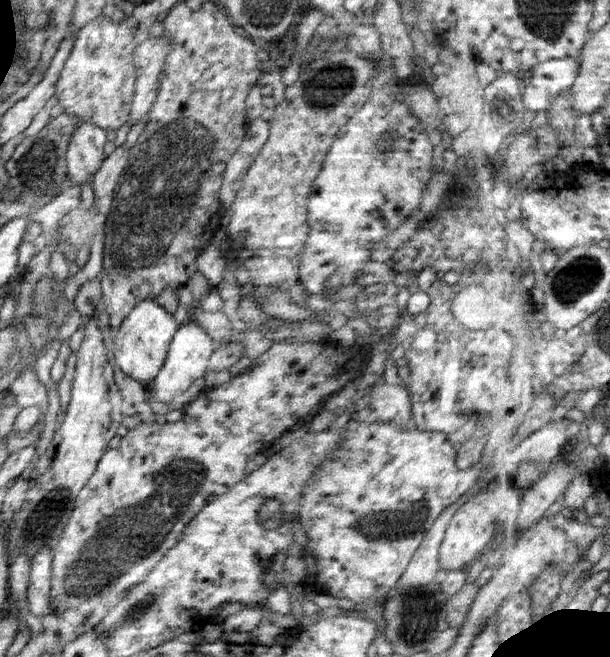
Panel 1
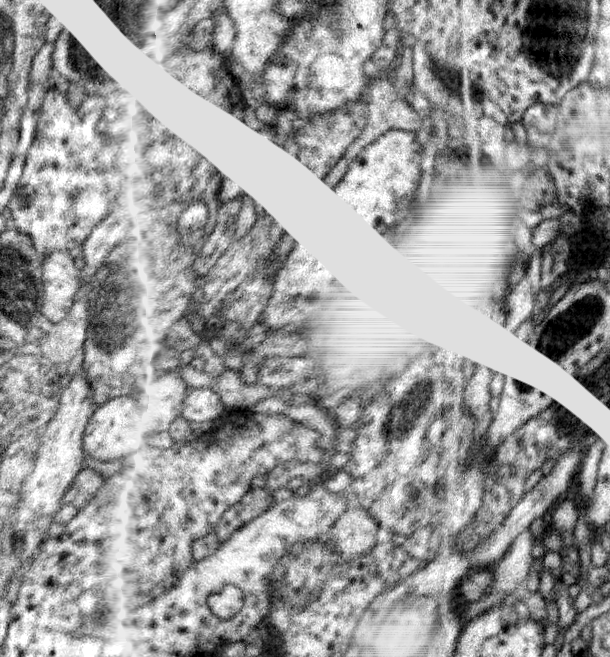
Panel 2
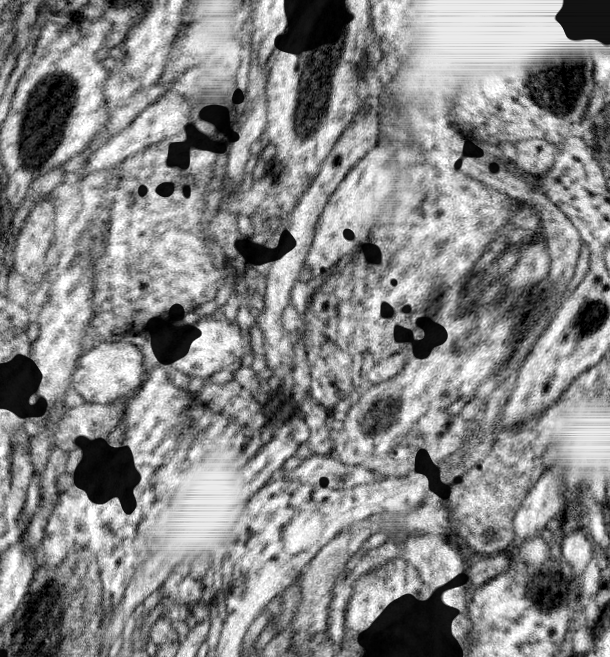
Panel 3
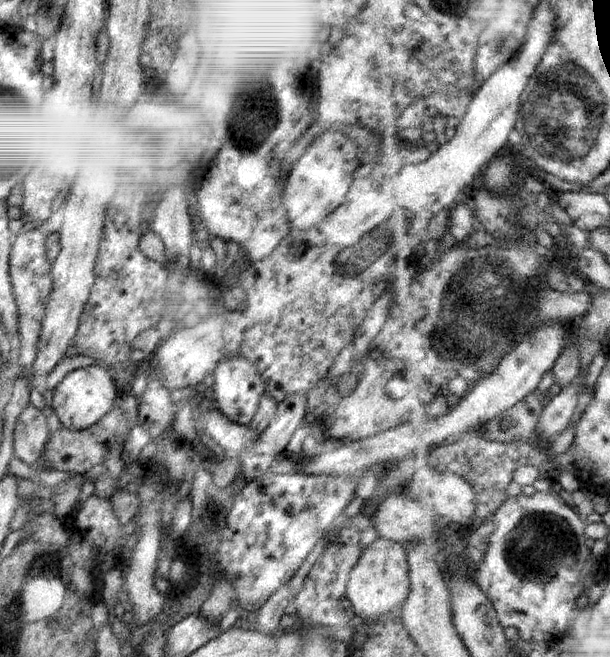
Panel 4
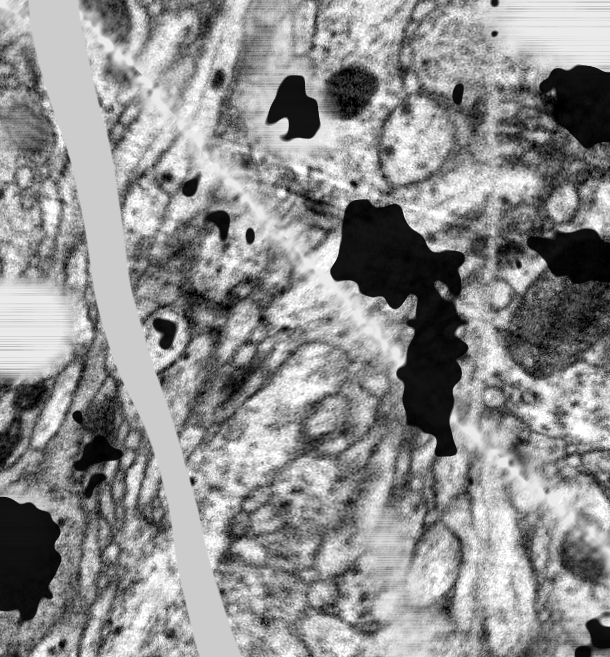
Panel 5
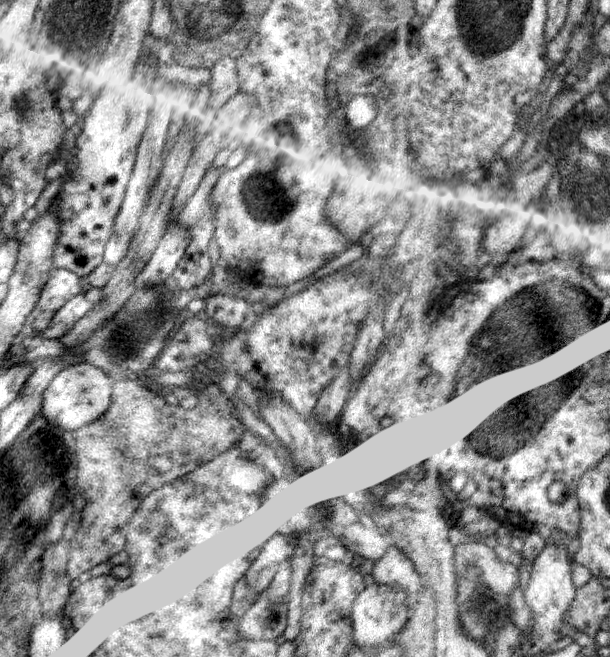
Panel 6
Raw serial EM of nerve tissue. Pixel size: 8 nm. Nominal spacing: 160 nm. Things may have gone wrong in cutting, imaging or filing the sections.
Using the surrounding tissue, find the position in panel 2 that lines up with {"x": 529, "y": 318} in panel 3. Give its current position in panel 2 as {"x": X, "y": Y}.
{"x": 540, "y": 308}

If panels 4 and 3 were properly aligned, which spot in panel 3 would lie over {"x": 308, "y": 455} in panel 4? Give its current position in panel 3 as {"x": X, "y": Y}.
{"x": 326, "y": 463}

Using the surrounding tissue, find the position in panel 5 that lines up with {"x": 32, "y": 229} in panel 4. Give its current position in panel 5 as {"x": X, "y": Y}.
{"x": 144, "y": 159}

